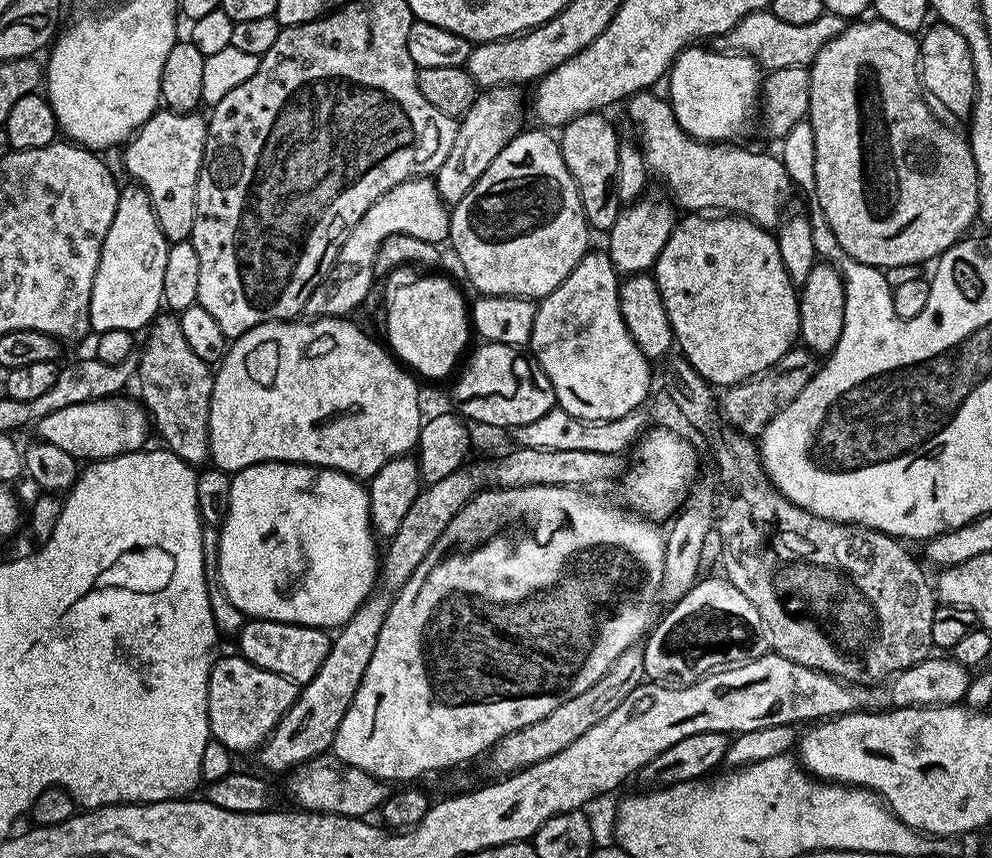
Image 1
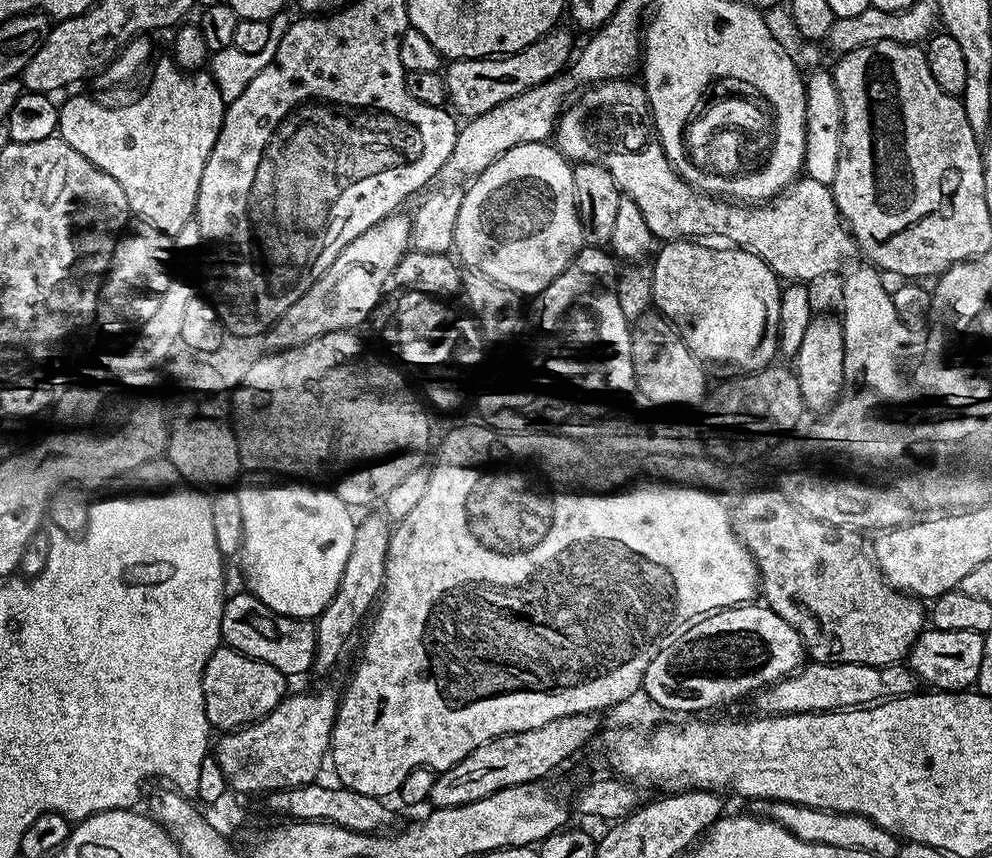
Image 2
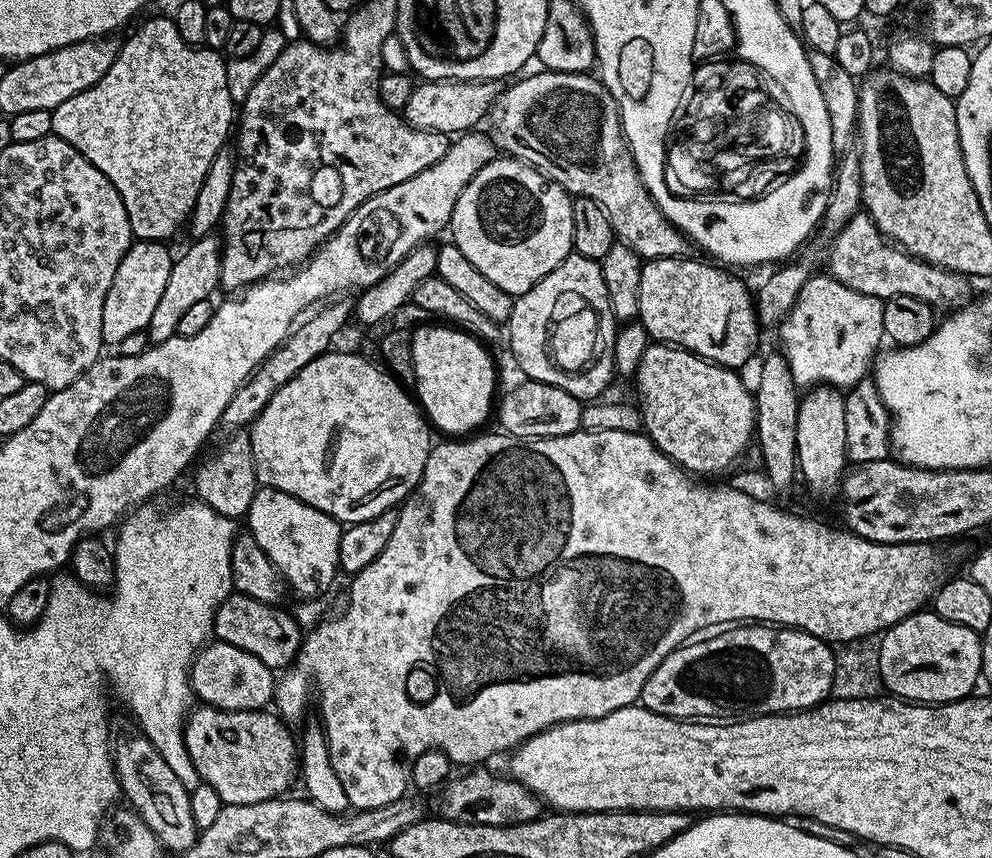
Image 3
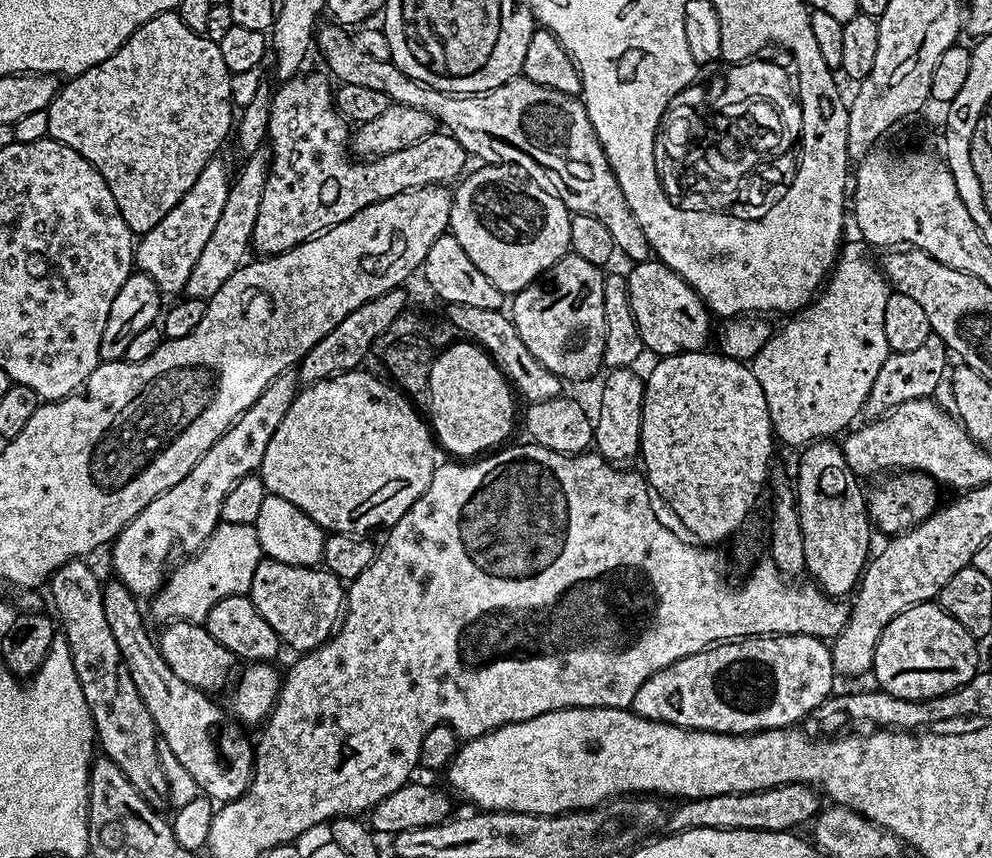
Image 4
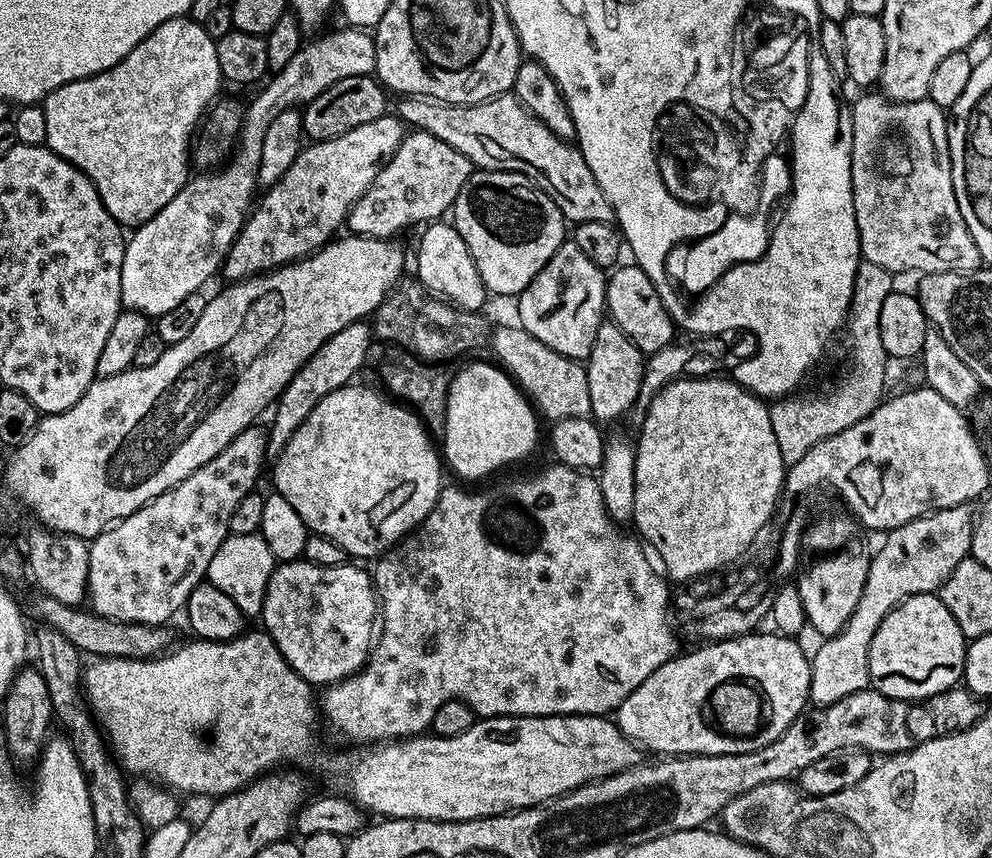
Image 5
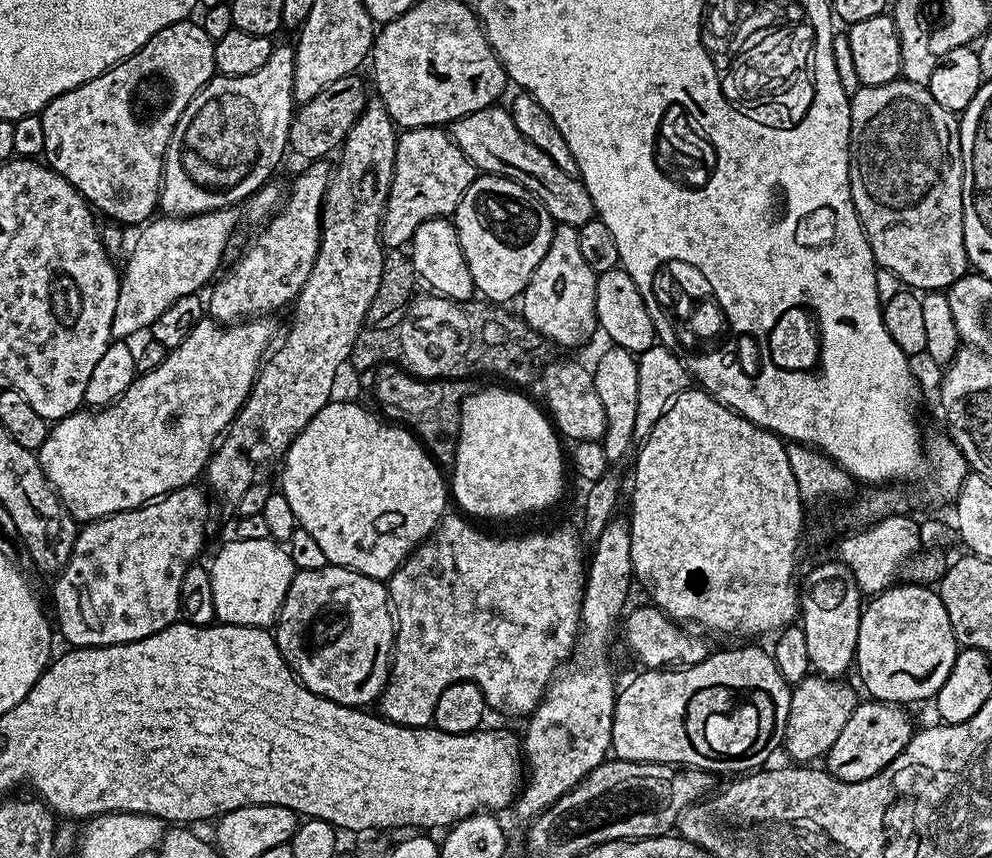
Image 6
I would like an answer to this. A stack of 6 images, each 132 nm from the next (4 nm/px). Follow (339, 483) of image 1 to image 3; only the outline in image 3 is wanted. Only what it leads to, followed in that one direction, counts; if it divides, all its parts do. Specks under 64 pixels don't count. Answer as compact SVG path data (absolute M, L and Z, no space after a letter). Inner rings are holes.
M261 487L254 494L254 500L250 502L250 510L246 517L247 531L262 546L266 558L274 564L277 572L284 577L285 585L292 588L300 596L320 596L332 584L332 579L338 576L340 563L338 562L338 542L342 525L332 516L326 515L322 510L314 510L306 502L294 498L285 492L279 492L276 488Z

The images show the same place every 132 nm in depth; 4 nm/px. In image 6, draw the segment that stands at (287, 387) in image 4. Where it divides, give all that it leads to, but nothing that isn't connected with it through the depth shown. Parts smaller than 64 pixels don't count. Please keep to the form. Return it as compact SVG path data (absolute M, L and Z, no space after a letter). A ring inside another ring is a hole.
M189 486L187 488L179 488L173 492L168 493L166 496L159 497L152 501L151 504L144 504L141 508L132 508L128 512L115 512L113 516L104 516L100 520L93 520L91 522L85 523L83 527L79 529L76 533L76 541L74 542L74 550L70 554L70 558L66 562L66 566L61 572L55 577L56 585L52 588L52 604L56 607L56 620L54 616L54 624L60 632L69 640L69 645L72 648L105 648L111 644L125 644L126 642L134 642L135 640L141 640L142 638L150 638L150 634L158 634L158 630L166 630L166 626L177 623L178 617L180 616L180 591L182 590L182 578L186 574L186 570L191 564L197 563L200 551L204 548L204 535L208 532L208 496L209 493L205 491L203 487L196 488L200 486Z

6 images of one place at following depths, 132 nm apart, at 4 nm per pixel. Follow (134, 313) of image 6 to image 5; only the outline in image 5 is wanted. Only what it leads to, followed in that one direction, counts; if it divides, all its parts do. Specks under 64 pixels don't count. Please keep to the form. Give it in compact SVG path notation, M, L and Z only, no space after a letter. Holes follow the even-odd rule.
M355 26L343 27L317 40L309 39L300 47L298 54L294 54L294 58L290 58L290 62L282 66L282 70L275 73L259 89L261 92L246 104L234 151L223 167L207 174L196 174L200 176L193 175L182 190L178 190L178 194L174 194L174 198L170 198L170 202L154 214L154 218L127 237L120 291L120 302L125 309L157 318L174 309L190 294L201 291L203 284L215 272L217 275L221 271L224 259L257 199L256 175L262 158L262 138L266 138L266 126L274 122L281 108L295 108L301 102L318 98L318 94L342 78L375 73L376 41L373 33Z

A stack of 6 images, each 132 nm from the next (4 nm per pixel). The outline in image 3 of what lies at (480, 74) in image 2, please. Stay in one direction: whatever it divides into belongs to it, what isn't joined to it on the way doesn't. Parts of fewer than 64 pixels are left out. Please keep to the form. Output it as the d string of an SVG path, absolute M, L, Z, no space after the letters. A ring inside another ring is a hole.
M429 80L413 87L410 102L402 109L405 120L414 128L427 132L463 134L475 129L480 119L489 115L502 91L499 83L490 80Z

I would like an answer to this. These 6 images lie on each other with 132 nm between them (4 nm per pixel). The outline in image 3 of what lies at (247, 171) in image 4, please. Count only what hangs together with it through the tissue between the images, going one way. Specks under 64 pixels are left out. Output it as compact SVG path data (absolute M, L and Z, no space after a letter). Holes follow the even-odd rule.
M211 235L192 240L189 245L181 256L177 255L173 259L166 290L162 290L162 298L154 310L154 318L150 318L148 323L146 331L152 344L161 344L177 335L178 322L185 316L185 311L197 302L209 299L212 296L211 292L220 284L221 241L215 235Z

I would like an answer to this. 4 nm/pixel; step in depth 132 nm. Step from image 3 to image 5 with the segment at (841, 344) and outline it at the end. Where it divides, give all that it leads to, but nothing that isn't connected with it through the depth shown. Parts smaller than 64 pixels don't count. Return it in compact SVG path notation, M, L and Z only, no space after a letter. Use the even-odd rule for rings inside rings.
M861 259L856 271L856 282L852 304L848 307L846 333L848 332L848 356L852 365L841 384L832 388L825 400L815 400L812 396L789 394L777 399L769 407L770 426L774 426L774 438L778 438L778 450L782 450L785 465L792 465L815 443L846 430L860 419L866 418L885 399L886 366L890 359L888 351L882 346L882 330L878 330L878 318L886 298L894 291L893 273L887 272L874 262Z

